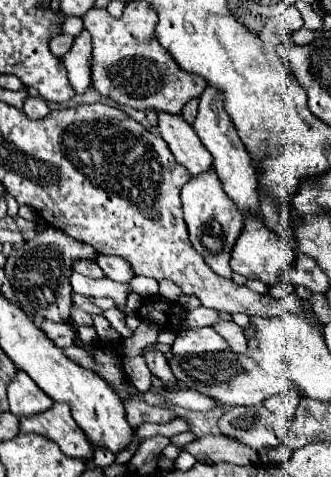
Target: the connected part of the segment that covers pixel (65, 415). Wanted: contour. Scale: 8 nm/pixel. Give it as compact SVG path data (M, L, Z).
M53 404L51 410L39 416L21 418L21 432L41 434L53 440L69 458L93 458L93 446L71 418L71 408L67 404Z

